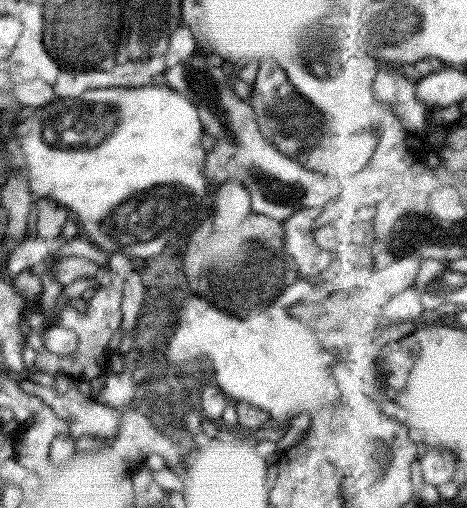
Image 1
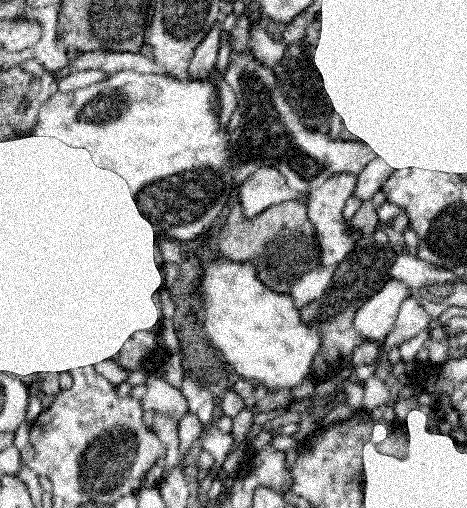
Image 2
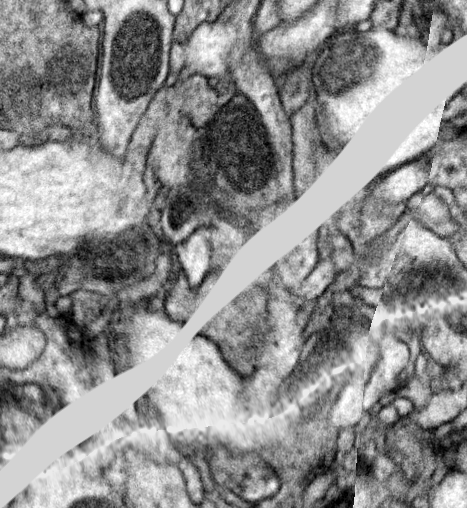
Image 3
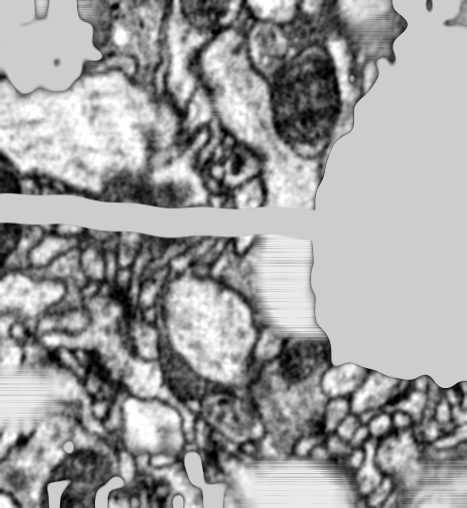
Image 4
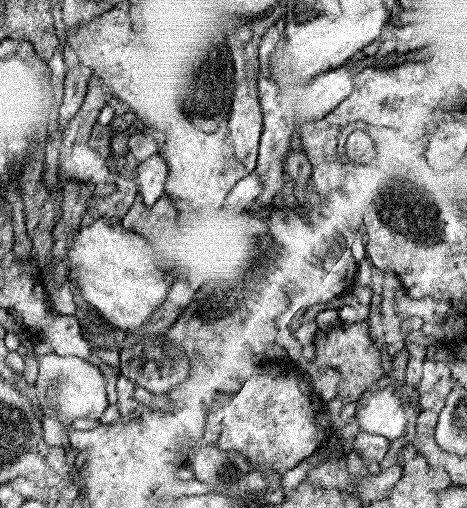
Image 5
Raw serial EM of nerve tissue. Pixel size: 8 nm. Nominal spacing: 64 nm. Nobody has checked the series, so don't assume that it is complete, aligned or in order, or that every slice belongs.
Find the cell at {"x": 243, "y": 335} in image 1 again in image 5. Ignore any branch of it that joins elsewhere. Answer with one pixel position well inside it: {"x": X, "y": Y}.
{"x": 117, "y": 272}

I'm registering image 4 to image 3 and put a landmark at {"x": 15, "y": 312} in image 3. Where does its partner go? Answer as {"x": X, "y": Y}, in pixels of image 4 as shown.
{"x": 76, "y": 282}

